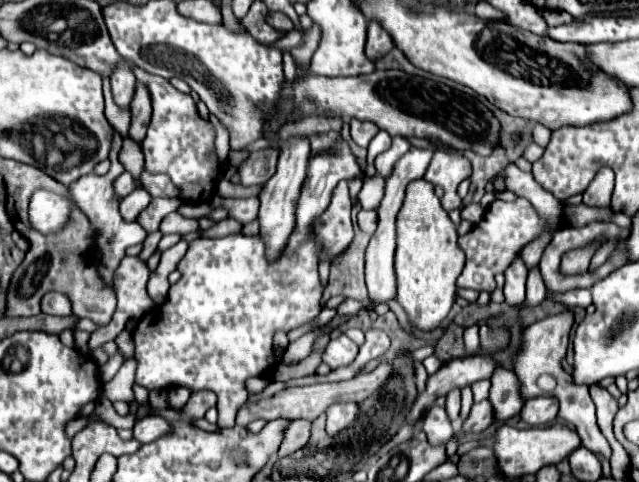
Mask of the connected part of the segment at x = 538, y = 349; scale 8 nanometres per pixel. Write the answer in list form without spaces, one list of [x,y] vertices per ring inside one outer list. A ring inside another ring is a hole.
[[[564,310],[560,314],[548,316],[540,322],[534,322],[532,326],[528,326],[524,332],[520,352],[514,358],[514,366],[516,366],[514,372],[522,384],[524,400],[536,398],[536,396],[556,396],[560,400],[558,416],[576,428],[578,436],[582,440],[582,446],[586,446],[590,452],[610,460],[612,450],[610,450],[608,440],[604,438],[604,434],[600,432],[598,424],[596,424],[596,408],[588,394],[588,386],[578,386],[574,382],[574,378],[570,378],[570,374],[564,372],[564,368],[562,368],[562,360],[568,350],[568,336],[570,336],[572,324],[574,324],[574,312]]]

